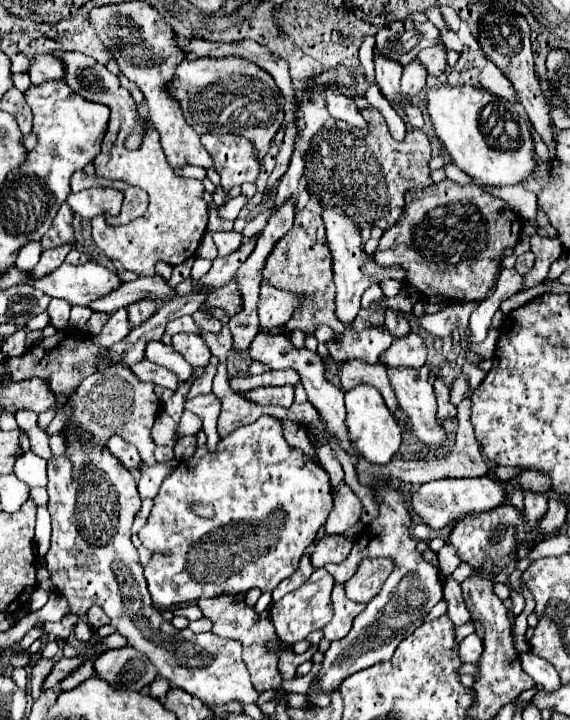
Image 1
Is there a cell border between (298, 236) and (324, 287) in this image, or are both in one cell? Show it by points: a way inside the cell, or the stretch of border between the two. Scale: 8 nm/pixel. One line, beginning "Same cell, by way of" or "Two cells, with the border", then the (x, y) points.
Same cell, by way of (308, 263)

